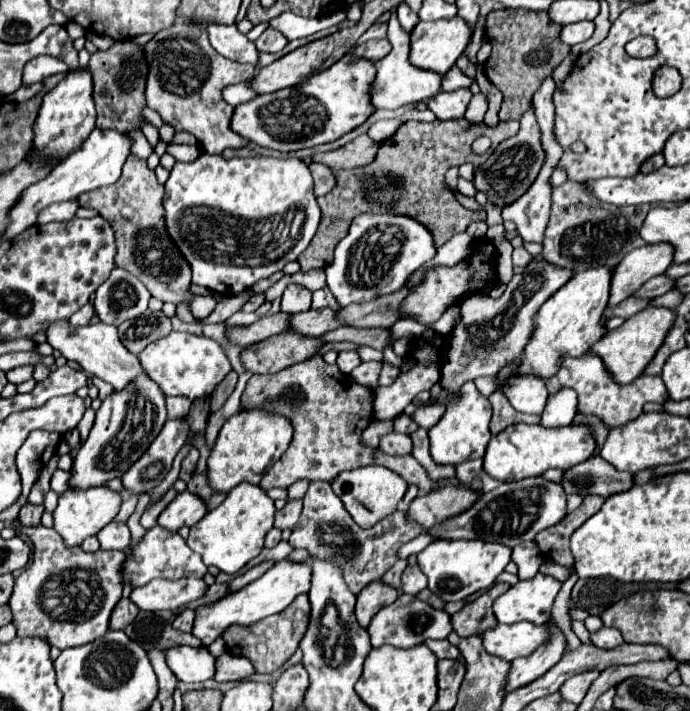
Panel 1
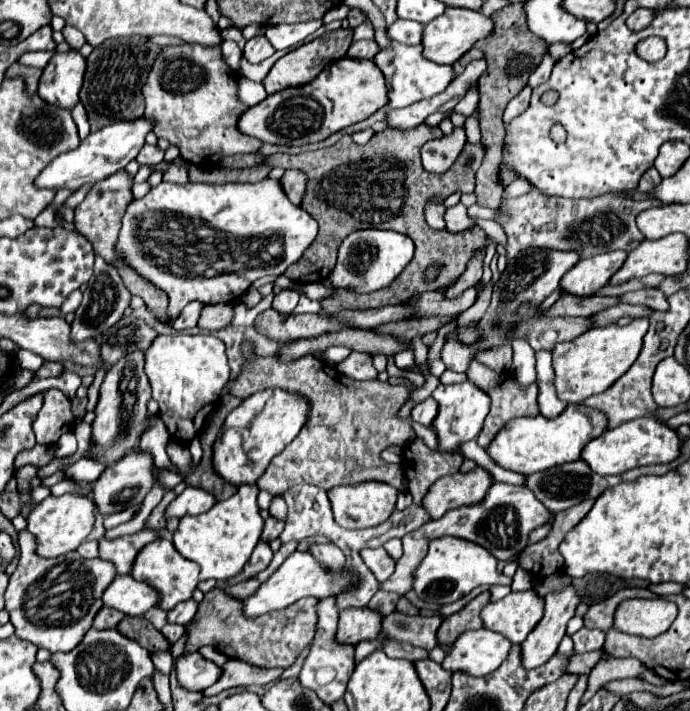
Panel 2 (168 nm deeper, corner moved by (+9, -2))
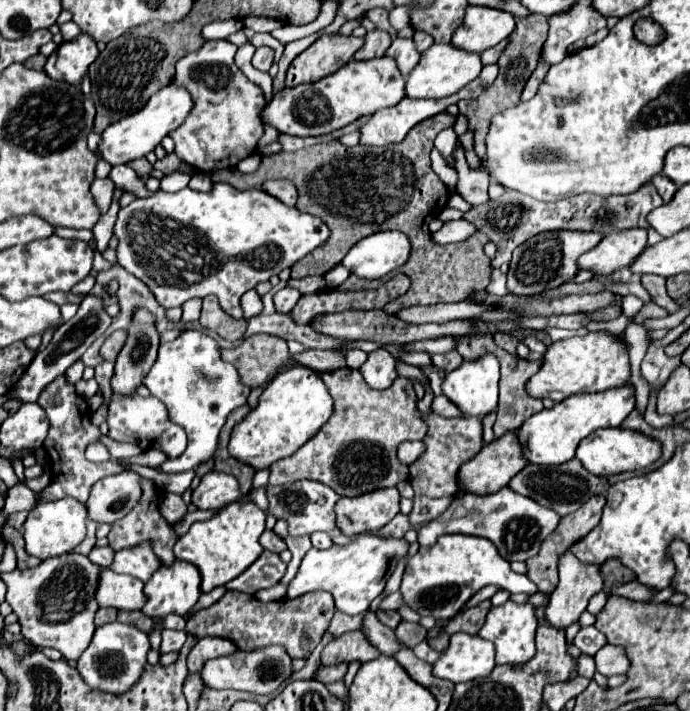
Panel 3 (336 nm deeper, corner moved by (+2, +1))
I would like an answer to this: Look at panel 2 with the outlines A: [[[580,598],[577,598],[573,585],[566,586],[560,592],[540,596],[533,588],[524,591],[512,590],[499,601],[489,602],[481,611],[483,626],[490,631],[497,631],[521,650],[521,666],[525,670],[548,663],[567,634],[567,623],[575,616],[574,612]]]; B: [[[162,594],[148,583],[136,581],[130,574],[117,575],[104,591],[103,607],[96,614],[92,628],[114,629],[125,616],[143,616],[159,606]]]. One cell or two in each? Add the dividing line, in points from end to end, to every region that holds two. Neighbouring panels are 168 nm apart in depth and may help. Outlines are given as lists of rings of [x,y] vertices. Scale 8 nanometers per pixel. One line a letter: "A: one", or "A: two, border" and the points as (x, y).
A: two, border (545, 596), (542, 617), (519, 646)
B: two, border (103, 606), (112, 606), (125, 615)

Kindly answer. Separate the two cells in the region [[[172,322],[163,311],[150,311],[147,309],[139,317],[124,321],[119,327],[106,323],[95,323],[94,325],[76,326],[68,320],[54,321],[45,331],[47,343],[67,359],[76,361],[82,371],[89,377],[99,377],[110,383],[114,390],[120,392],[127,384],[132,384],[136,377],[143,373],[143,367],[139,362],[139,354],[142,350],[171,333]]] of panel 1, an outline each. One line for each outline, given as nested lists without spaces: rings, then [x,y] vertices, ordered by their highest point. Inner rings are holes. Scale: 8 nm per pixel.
[[[147,309],[139,317],[128,319],[117,327],[121,344],[133,355],[139,356],[142,350],[171,333],[172,322],[163,311]]]
[[[58,320],[49,325],[45,331],[45,337],[47,337],[47,343],[54,350],[59,351],[67,361],[76,361],[89,377],[99,377],[110,383],[117,392],[127,384],[132,384],[132,381],[144,372],[138,356],[130,353],[121,344],[117,327],[113,325],[99,322],[94,325],[76,326],[68,320]]]

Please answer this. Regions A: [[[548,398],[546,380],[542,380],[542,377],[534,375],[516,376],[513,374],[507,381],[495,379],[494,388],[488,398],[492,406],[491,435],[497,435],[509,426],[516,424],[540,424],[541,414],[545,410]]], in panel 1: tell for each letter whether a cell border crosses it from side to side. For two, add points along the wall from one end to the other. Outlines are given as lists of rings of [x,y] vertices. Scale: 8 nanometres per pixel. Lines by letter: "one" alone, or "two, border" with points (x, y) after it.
A: two, border (493, 388), (499, 389), (516, 410), (540, 415)

